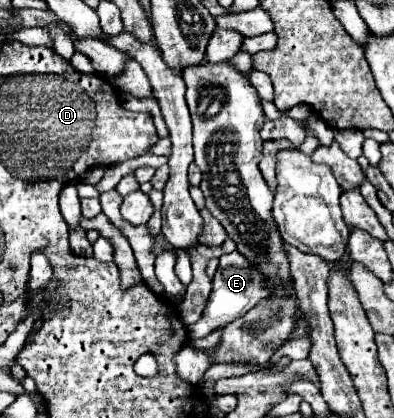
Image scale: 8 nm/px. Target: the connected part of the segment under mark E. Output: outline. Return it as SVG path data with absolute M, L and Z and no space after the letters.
M232 251L228 255L222 255L220 257L218 271L212 277L212 293L210 293L208 305L204 309L204 315L202 315L202 319L198 323L194 323L194 325L188 327L190 339L206 337L208 333L216 331L218 327L224 327L230 321L242 317L258 301L266 299L268 293L272 293L272 289L268 289L268 285L264 285L264 277L260 277L260 271L258 269L252 269L252 263L246 261L238 251Z

